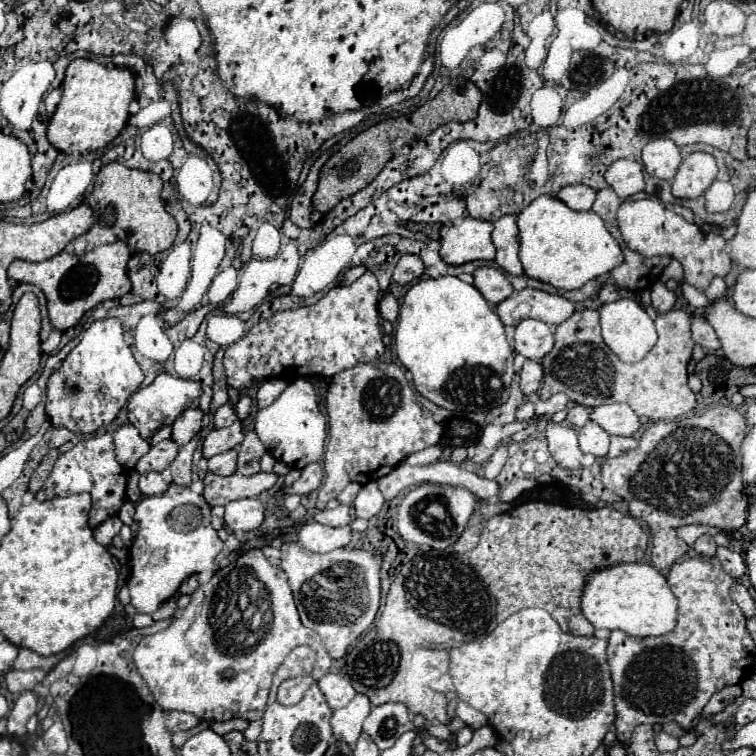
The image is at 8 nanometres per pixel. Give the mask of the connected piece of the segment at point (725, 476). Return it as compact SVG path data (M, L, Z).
M720 404L706 410L702 416L690 416L676 422L654 422L642 432L640 446L636 450L618 458L606 458L602 464L604 486L622 496L630 506L630 514L648 526L652 534L650 560L656 568L666 570L686 556L688 544L676 536L676 530L684 524L710 524L722 530L738 530L746 524L748 496L740 476L740 446L746 436L746 428L746 418L738 408Z

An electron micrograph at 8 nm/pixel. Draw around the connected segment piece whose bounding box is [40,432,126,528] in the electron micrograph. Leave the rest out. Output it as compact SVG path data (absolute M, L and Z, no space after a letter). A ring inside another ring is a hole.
M100 432L96 436L88 436L80 442L76 442L74 448L70 448L68 452L60 454L40 496L56 498L56 496L70 496L70 494L80 494L80 492L92 494L92 510L90 510L92 528L96 528L106 518L118 514L118 510L122 508L124 496L126 496L126 472L120 466L120 462L116 460L114 440L112 440L110 432Z

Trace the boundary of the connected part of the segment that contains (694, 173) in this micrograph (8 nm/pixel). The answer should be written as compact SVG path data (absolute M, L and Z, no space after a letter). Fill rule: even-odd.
M694 152L680 164L672 182L672 194L682 200L698 198L714 182L716 174L716 158L706 152Z

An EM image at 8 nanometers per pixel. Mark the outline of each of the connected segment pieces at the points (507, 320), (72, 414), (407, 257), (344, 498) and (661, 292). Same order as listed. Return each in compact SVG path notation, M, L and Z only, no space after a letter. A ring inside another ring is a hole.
M524 288L500 302L496 310L506 326L516 326L522 318L538 318L550 326L558 326L574 314L576 304L558 294Z
M102 318L90 324L90 328L84 332L76 348L64 358L62 366L52 372L48 378L48 392L46 392L46 416L50 424L68 428L76 434L96 434L102 426L108 426L120 412L120 408L126 404L126 400L138 390L142 384L144 374L138 366L138 362L132 356L130 346L124 340L124 330L118 318Z
M404 254L398 260L396 268L394 268L394 280L398 284L410 284L412 280L420 278L424 274L424 270L426 270L426 266L424 266L424 262L422 262L420 256L416 256L416 254Z
M350 482L350 484L342 490L342 494L338 496L338 502L340 502L340 504L352 504L352 500L356 498L356 494L358 494L360 488L362 488L362 484L358 484L358 482Z
M662 282L654 284L652 288L652 306L656 312L668 312L672 310L676 304L676 296L674 292L670 292Z

